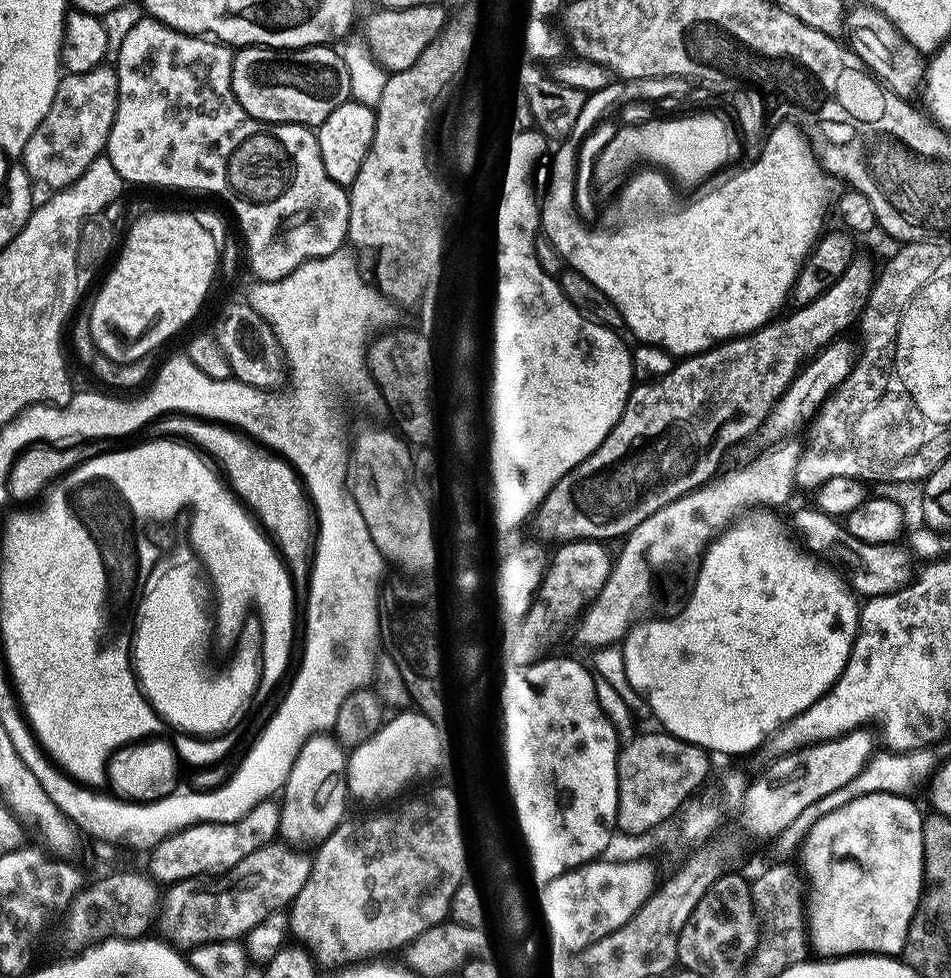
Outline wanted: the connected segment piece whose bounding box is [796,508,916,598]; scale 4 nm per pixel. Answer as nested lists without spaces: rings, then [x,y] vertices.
[[[818,508],[812,510],[800,510],[796,514],[796,524],[804,536],[805,545],[814,552],[820,552],[822,548],[830,547],[834,542],[844,542],[845,546],[850,548],[860,560],[864,572],[858,573],[852,578],[853,589],[859,595],[866,595],[867,598],[888,595],[897,592],[911,584],[916,576],[914,572],[913,553],[901,543],[890,544],[870,544],[856,539],[849,534],[846,528],[829,514],[820,511]]]

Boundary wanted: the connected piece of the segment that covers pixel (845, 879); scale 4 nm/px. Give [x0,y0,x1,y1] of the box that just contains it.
[822,793,926,958]

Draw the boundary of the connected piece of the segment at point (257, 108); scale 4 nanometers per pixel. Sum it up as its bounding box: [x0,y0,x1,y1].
[232,46,336,125]

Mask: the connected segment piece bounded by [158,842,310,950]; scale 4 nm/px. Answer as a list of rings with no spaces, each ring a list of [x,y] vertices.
[[[273,842],[246,854],[246,858],[242,858],[242,862],[238,862],[230,871],[217,875],[215,878],[180,880],[171,885],[165,891],[168,892],[165,896],[163,893],[158,904],[158,924],[160,922],[161,932],[159,935],[177,950],[191,950],[203,944],[222,942],[223,940],[239,941],[252,928],[262,924],[269,913],[283,909],[298,894],[310,867],[309,857],[307,855],[304,857],[300,852],[303,851],[293,850],[291,847]]]

